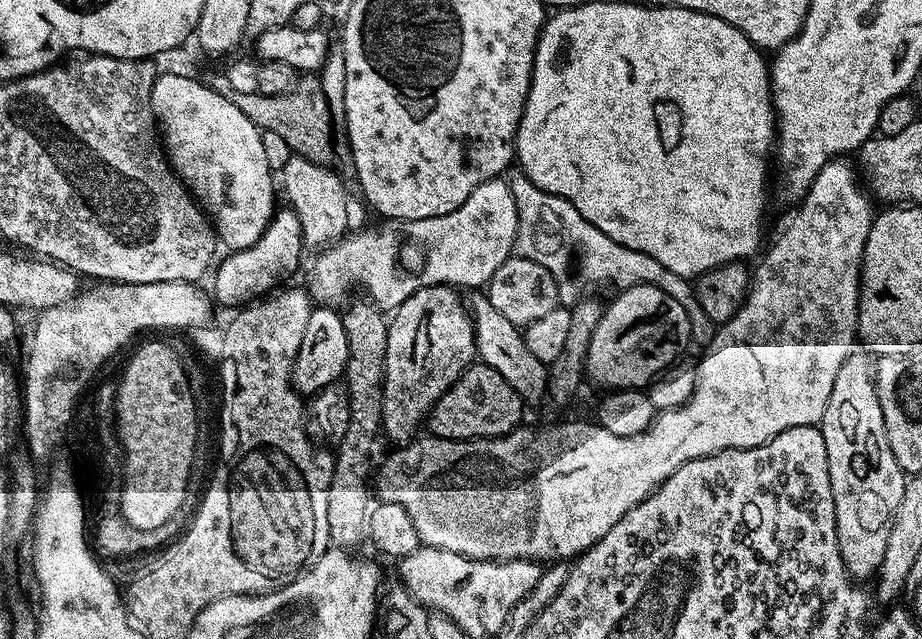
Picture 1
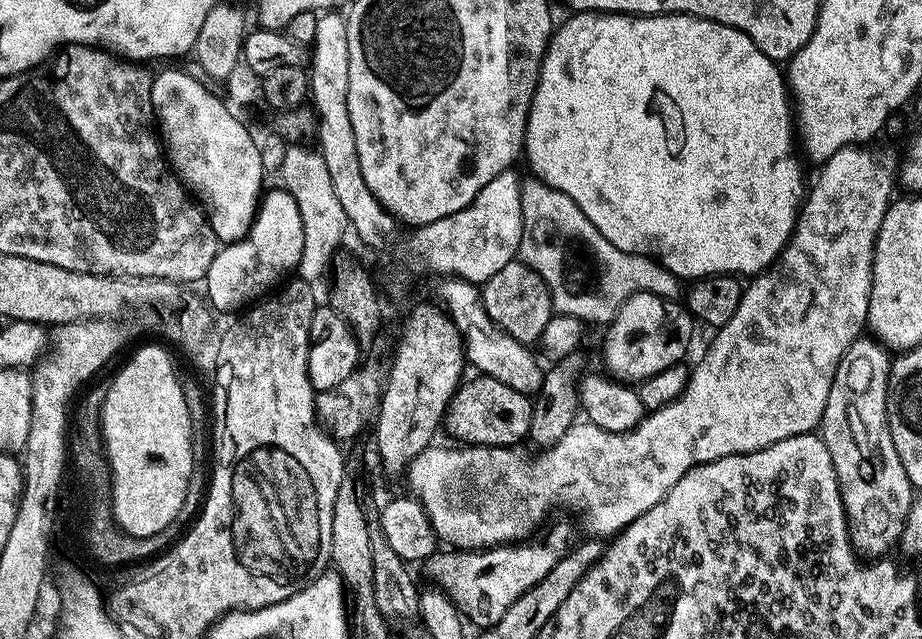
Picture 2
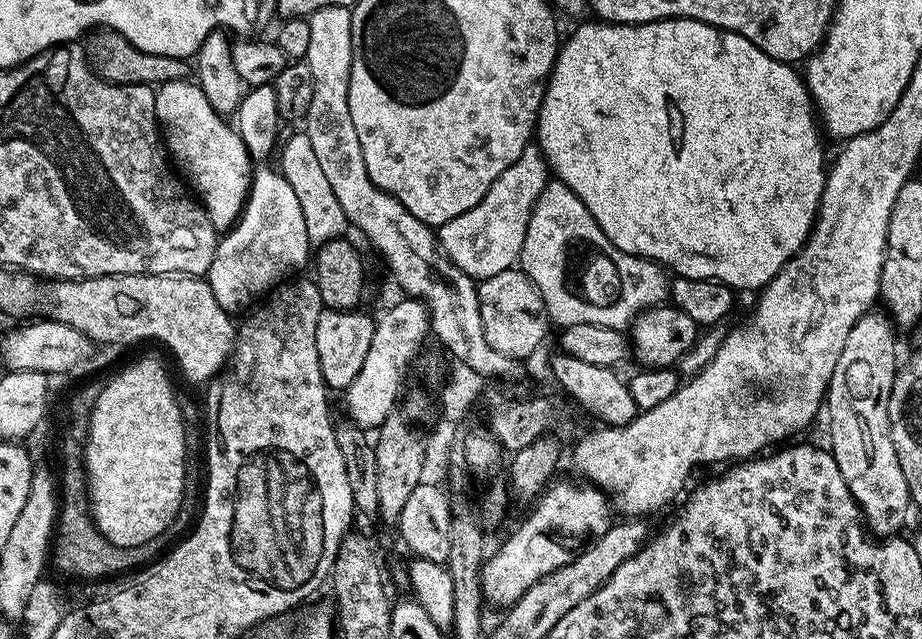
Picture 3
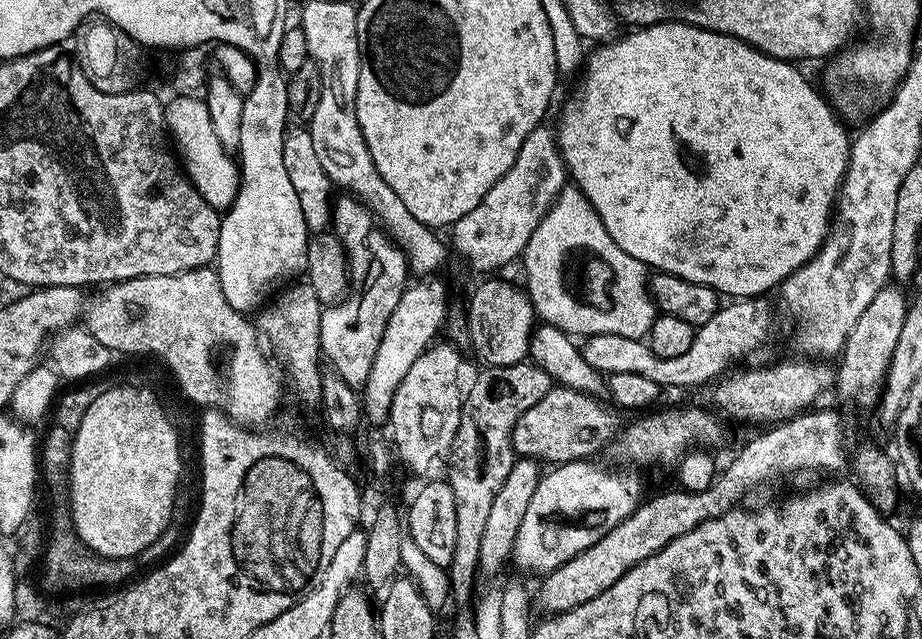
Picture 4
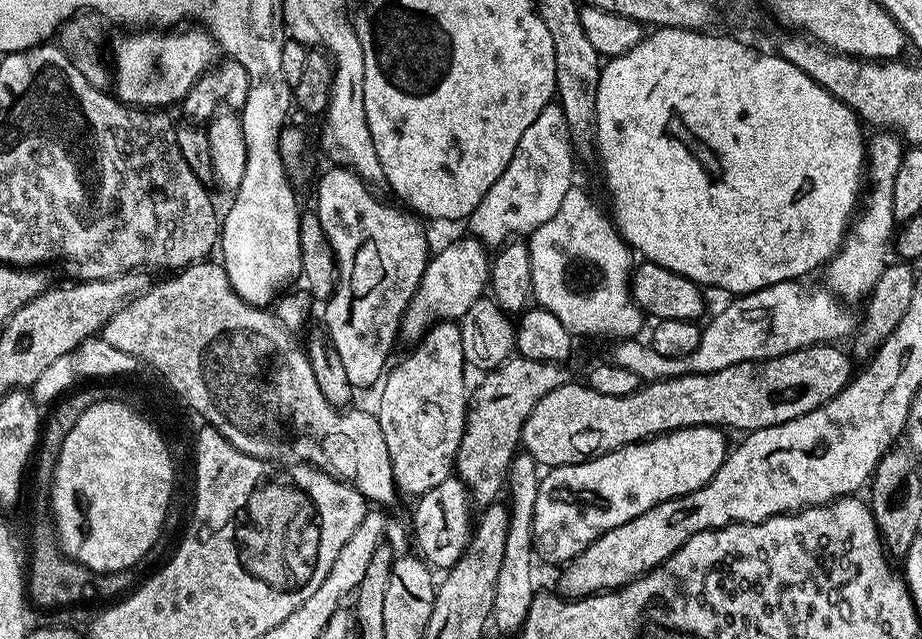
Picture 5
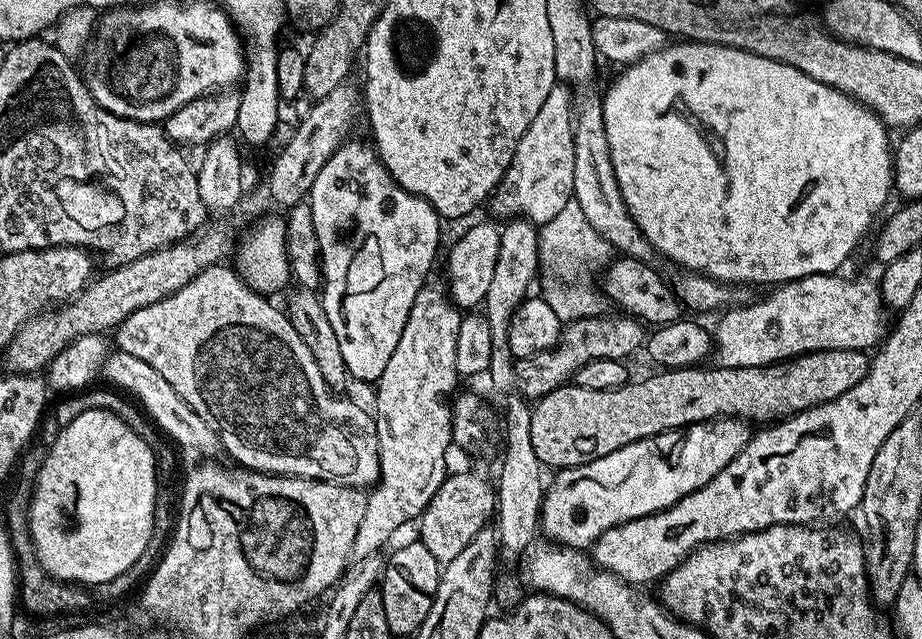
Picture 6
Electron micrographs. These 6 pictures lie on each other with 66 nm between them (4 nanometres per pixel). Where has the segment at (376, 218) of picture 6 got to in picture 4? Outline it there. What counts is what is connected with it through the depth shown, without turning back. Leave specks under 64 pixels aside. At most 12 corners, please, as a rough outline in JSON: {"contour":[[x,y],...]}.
{"contour":[[355,196],[330,228],[350,287],[320,313],[331,371],[363,389],[410,283],[402,249]]}

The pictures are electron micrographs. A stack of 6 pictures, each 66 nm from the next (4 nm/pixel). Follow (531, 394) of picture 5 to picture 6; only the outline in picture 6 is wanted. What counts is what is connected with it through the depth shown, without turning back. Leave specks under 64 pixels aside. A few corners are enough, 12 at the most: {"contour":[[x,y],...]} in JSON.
{"contour":[[635,316],[563,325],[560,343],[516,360],[516,387],[535,402],[575,381],[586,362],[627,361],[646,344]]}

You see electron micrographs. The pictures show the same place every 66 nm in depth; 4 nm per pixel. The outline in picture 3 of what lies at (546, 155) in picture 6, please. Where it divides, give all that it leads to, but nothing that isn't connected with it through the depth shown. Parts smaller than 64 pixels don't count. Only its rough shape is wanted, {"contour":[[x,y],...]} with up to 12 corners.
{"contour":[[535,143],[466,214],[440,248],[479,282],[520,259],[550,179]]}

